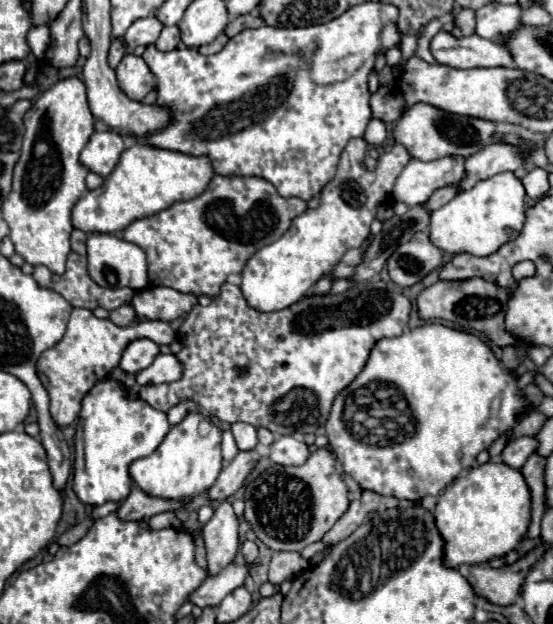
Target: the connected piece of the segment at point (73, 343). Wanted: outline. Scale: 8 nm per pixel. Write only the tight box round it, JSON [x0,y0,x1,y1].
[38,308,176,426]

